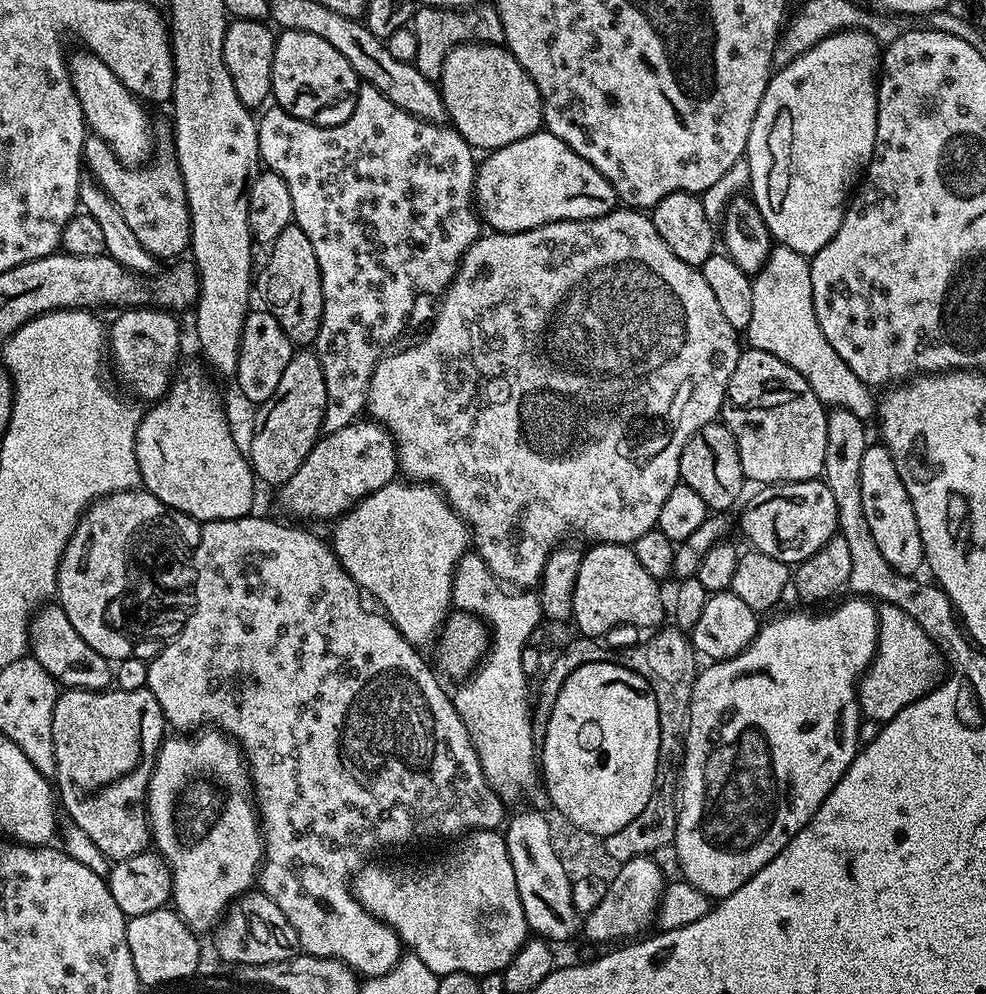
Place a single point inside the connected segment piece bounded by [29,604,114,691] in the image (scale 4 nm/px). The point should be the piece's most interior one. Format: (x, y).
(53, 641)

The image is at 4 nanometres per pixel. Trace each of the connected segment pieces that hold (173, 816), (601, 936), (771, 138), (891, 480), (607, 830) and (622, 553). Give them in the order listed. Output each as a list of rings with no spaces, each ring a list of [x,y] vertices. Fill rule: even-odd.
[[[215,726],[191,734],[172,735],[157,750],[148,783],[146,815],[150,840],[172,871],[171,907],[192,927],[193,932],[211,933],[232,902],[257,883],[264,854],[258,809],[244,754],[231,736]]]
[[[651,855],[627,860],[625,864],[620,865],[616,877],[608,881],[606,898],[602,898],[602,902],[598,902],[598,906],[594,906],[594,910],[586,913],[582,920],[582,936],[590,943],[611,945],[613,942],[624,942],[629,938],[639,937],[644,934],[639,932],[653,927],[656,909],[660,906],[660,895],[664,893],[666,877],[663,870],[652,860],[655,859]]]
[[[845,30],[822,38],[817,44],[810,46],[810,50],[806,50],[788,64],[779,65],[773,71],[766,86],[766,94],[762,94],[762,102],[758,106],[758,114],[754,118],[754,126],[750,126],[746,159],[750,170],[750,178],[748,179],[750,199],[762,214],[762,218],[768,227],[768,235],[777,245],[811,258],[815,256],[818,250],[822,250],[822,246],[826,246],[826,242],[830,242],[834,238],[834,234],[838,234],[838,226],[842,226],[844,209],[848,207],[848,201],[874,154],[874,146],[876,145],[876,90],[878,73],[881,68],[882,45],[869,32]]]
[[[880,442],[869,443],[866,454],[862,454],[862,511],[866,514],[866,522],[870,522],[870,534],[874,534],[878,550],[882,550],[882,558],[886,558],[896,572],[916,574],[924,564],[918,518],[914,518],[912,499],[906,494],[906,486],[902,486],[894,458]]]
[[[602,658],[578,666],[566,678],[562,690],[558,690],[550,722],[546,722],[544,743],[538,748],[538,766],[542,776],[544,772],[544,788],[555,811],[576,828],[601,838],[622,830],[626,822],[634,822],[646,810],[646,802],[650,802],[654,790],[660,749],[659,717],[658,702],[646,678]]]
[[[596,544],[580,557],[578,582],[572,595],[572,620],[584,636],[604,636],[619,624],[655,629],[665,623],[666,600],[660,597],[661,585],[634,558],[626,544]]]

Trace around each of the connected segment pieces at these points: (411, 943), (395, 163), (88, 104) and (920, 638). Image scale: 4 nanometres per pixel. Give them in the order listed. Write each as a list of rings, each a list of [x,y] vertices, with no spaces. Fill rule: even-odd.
[[[481,828],[459,837],[455,844],[456,848],[421,872],[400,873],[372,864],[376,862],[365,863],[350,887],[358,903],[371,916],[389,924],[400,936],[401,945],[422,958],[437,976],[465,972],[479,978],[491,972],[502,973],[530,939],[530,922],[524,917],[522,898],[518,898],[518,882],[514,882],[514,866],[510,866],[506,842],[499,831]]]
[[[366,83],[359,85],[358,91],[355,93],[354,101],[356,105],[352,108],[352,113],[345,118],[341,124],[316,124],[320,122],[313,122],[312,120],[299,120],[290,115],[285,108],[279,106],[265,107],[259,113],[258,123],[256,129],[258,130],[258,146],[260,147],[260,158],[263,167],[269,172],[277,172],[277,174],[286,182],[286,186],[290,189],[290,202],[292,203],[292,219],[295,224],[302,230],[302,234],[306,234],[306,238],[310,238],[310,246],[314,246],[314,258],[318,258],[318,270],[322,274],[322,322],[320,329],[316,335],[316,343],[314,351],[316,357],[320,359],[322,366],[322,374],[326,378],[326,410],[324,411],[324,426],[325,433],[333,432],[334,430],[342,430],[342,426],[350,426],[361,419],[362,413],[365,411],[368,403],[368,387],[370,386],[370,378],[374,374],[376,364],[379,362],[381,356],[389,351],[390,346],[400,336],[400,331],[404,328],[404,323],[408,320],[408,315],[412,312],[412,307],[416,304],[416,299],[419,296],[436,296],[439,297],[441,293],[447,289],[451,284],[452,279],[456,276],[456,271],[460,269],[460,260],[466,254],[466,250],[470,250],[470,246],[475,242],[480,235],[482,235],[482,221],[474,207],[474,193],[476,191],[476,169],[478,167],[477,157],[474,155],[474,149],[469,146],[464,139],[456,133],[456,129],[451,126],[441,126],[439,124],[432,124],[429,120],[419,120],[417,116],[411,116],[406,110],[402,110],[398,106],[394,106],[394,102],[390,102],[390,98],[386,98],[386,94],[379,92],[374,86]]]
[[[79,51],[67,57],[68,77],[74,94],[78,96],[78,106],[82,106],[84,123],[91,135],[102,138],[102,142],[110,146],[110,150],[123,164],[143,166],[149,163],[153,155],[152,128],[144,114],[145,105],[131,90],[122,86],[122,82],[116,77],[114,70],[106,66],[106,62],[102,62],[92,52]]]
[[[881,603],[878,646],[872,665],[865,670],[858,685],[860,711],[869,720],[887,722],[906,706],[936,687],[940,676],[942,653],[926,630],[893,604]]]

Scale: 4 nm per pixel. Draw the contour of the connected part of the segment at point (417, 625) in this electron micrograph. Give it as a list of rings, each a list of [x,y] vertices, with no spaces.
[[[391,482],[382,486],[374,494],[370,494],[359,500],[357,504],[349,508],[343,516],[339,517],[335,521],[332,536],[330,535],[330,543],[332,546],[332,552],[338,558],[338,562],[346,570],[346,574],[350,574],[350,578],[360,587],[361,593],[373,596],[377,600],[379,611],[383,612],[388,617],[395,628],[404,636],[406,640],[411,644],[417,646],[423,646],[427,640],[430,642],[437,639],[437,635],[443,628],[446,619],[450,615],[450,609],[453,607],[452,602],[452,579],[456,573],[456,564],[464,557],[464,553],[469,551],[470,548],[470,529],[467,522],[459,516],[458,513],[451,508],[444,498],[444,493],[439,488],[425,484],[423,482],[403,482],[404,484],[398,484],[399,482]]]

